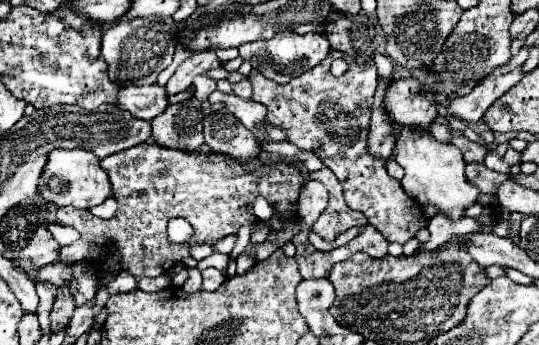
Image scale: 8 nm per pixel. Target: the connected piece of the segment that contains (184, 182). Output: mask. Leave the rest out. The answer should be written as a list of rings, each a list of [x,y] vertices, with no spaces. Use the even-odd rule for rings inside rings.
[[[141,143],[105,157],[101,167],[111,179],[113,197],[119,203],[117,215],[111,219],[99,219],[91,215],[89,209],[61,207],[57,211],[57,223],[75,227],[81,237],[91,243],[95,243],[97,235],[113,239],[111,245],[95,245],[91,255],[97,255],[97,269],[121,271],[125,267],[137,279],[165,275],[175,263],[189,257],[191,245],[215,245],[215,241],[227,235],[237,235],[241,225],[253,225],[253,203],[257,195],[265,197],[277,215],[295,215],[299,187],[303,185],[301,167],[297,163],[267,161],[263,169],[247,173],[239,161],[219,153],[179,151],[155,143]],[[173,217],[183,217],[191,223],[195,233],[187,243],[169,241],[167,221]]]

